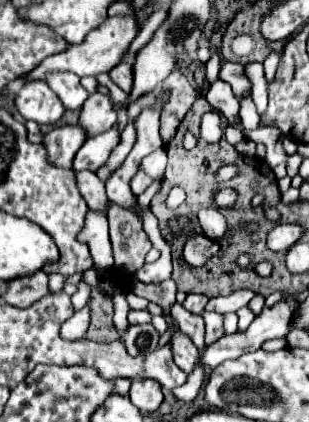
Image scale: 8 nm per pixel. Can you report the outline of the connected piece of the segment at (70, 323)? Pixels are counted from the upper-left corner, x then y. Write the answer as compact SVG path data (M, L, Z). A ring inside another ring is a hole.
M89 303L78 312L75 312L61 326L60 336L65 340L76 341L84 338L90 324Z

